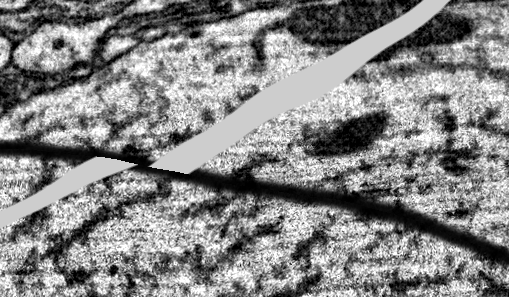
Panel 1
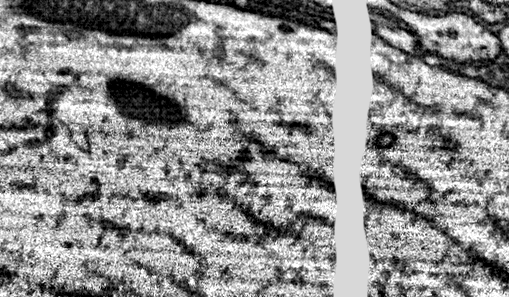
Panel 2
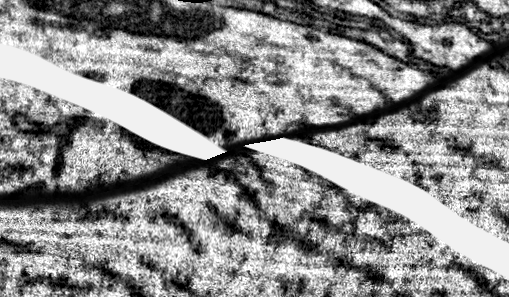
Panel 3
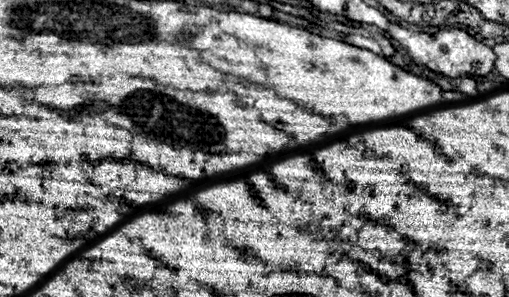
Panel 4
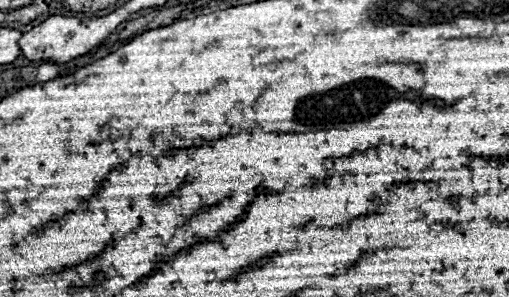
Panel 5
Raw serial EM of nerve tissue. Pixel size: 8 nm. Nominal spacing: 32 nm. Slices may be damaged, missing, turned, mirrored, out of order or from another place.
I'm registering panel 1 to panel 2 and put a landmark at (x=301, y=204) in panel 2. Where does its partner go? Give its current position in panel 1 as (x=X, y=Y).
(x=208, y=196)

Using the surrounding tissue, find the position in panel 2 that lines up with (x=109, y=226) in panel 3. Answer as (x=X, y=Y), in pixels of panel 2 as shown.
(x=108, y=236)

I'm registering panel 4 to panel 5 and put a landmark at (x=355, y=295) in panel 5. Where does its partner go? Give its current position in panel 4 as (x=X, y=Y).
(x=149, y=287)

